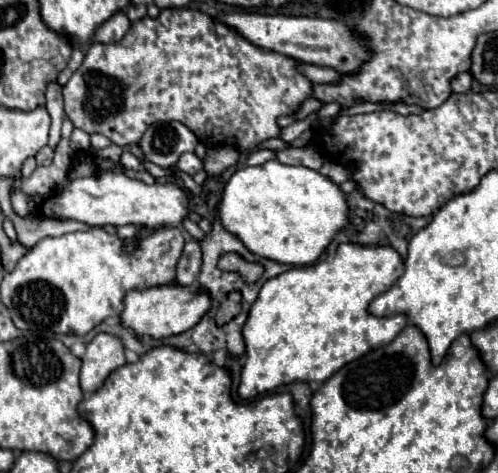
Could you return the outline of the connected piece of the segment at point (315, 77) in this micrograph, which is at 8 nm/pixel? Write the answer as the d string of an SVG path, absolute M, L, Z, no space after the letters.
M299 64L299 70L313 82L313 84L335 84L339 82L339 74L331 68L321 68L321 66L311 66L311 64Z

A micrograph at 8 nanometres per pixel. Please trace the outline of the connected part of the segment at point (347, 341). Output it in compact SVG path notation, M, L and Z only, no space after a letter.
M341 244L333 260L291 268L269 278L243 326L245 366L239 396L249 400L291 382L325 382L347 362L391 342L407 326L407 318L403 314L377 318L367 312L367 306L403 270L403 258L393 248Z

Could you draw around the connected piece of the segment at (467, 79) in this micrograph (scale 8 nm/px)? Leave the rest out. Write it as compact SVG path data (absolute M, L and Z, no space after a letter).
M463 72L463 74L453 78L451 88L453 88L453 92L469 92L471 84L473 84L473 76L469 72Z

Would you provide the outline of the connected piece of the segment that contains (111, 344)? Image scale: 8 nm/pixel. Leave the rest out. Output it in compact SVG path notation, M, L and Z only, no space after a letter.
M97 334L81 358L81 390L85 394L99 390L107 374L125 364L125 348L119 338L111 334Z

